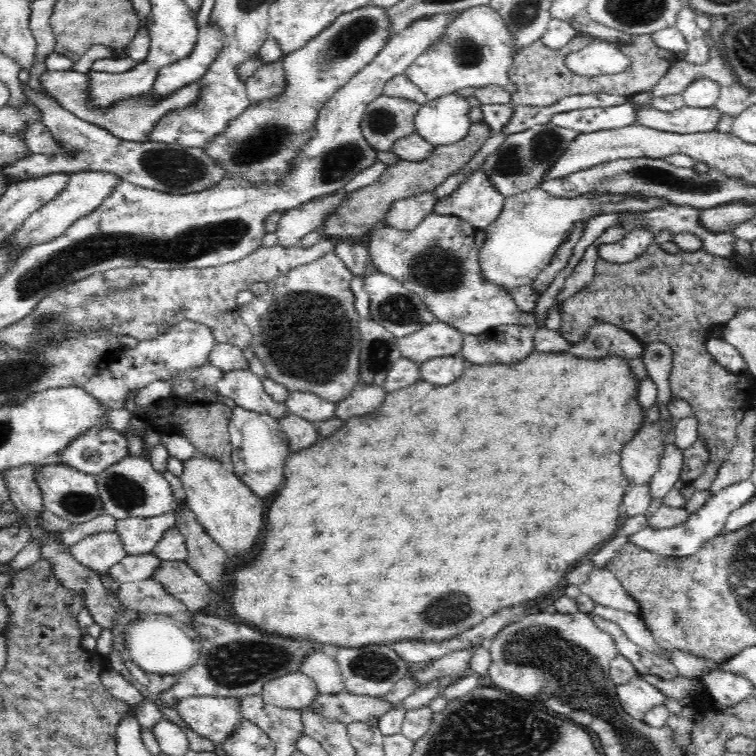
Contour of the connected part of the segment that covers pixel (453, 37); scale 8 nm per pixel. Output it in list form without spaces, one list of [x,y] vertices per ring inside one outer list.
[[[490,5],[470,7],[456,13],[436,38],[437,41],[418,55],[405,70],[408,79],[426,93],[427,100],[442,98],[467,86],[502,85],[513,93],[507,70],[514,61],[511,34],[502,17]]]

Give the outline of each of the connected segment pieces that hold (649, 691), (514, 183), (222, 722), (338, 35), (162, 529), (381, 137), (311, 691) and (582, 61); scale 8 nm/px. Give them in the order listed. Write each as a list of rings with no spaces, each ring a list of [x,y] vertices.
[[[640,676],[616,686],[616,693],[618,693],[622,707],[637,719],[642,719],[654,706],[665,706],[665,702],[670,699],[669,696],[665,696],[664,692],[660,692]]]
[[[553,123],[532,126],[529,130],[506,136],[506,140],[494,154],[486,158],[482,166],[488,171],[498,191],[505,198],[510,198],[514,194],[540,187],[541,178],[547,168],[550,168],[564,154],[566,148],[578,136],[579,133],[576,130],[564,129]]]
[[[185,696],[178,699],[175,710],[185,727],[209,739],[214,747],[224,744],[241,718],[237,698],[218,696]]]
[[[364,6],[352,12],[346,12],[332,22],[322,34],[318,34],[314,40],[310,40],[302,50],[290,54],[288,58],[280,58],[286,69],[288,88],[280,98],[264,100],[256,106],[248,106],[238,119],[231,123],[227,134],[216,141],[211,142],[207,147],[209,154],[216,158],[226,167],[226,175],[242,175],[253,181],[253,184],[260,182],[274,182],[290,166],[292,158],[300,152],[300,148],[306,141],[312,140],[317,133],[317,108],[324,106],[333,94],[348,84],[349,80],[361,71],[388,42],[387,16],[385,10]]]
[[[174,511],[152,518],[118,519],[115,530],[122,539],[128,555],[149,553],[162,540],[162,536],[176,528]]]
[[[381,94],[366,105],[360,129],[375,150],[392,154],[392,144],[398,138],[416,134],[414,115],[418,109],[417,102]]]
[[[302,672],[270,680],[262,686],[262,698],[282,708],[304,709],[316,700],[318,694],[314,680]]]
[[[590,35],[591,41],[572,54],[566,56],[566,67],[574,73],[584,76],[597,74],[620,74],[632,68],[632,58],[616,43],[604,41]]]

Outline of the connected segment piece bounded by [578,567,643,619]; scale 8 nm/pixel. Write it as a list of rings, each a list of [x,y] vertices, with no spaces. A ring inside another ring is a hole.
[[[600,567],[594,570],[588,576],[588,580],[578,584],[578,587],[580,587],[580,592],[591,597],[596,604],[602,604],[615,610],[624,610],[640,619],[643,618],[640,604],[628,595],[626,589],[620,583],[620,579],[608,567]]]

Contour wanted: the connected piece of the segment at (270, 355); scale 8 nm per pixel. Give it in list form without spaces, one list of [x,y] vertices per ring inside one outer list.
[[[328,252],[316,262],[292,268],[267,282],[268,290],[240,307],[240,317],[251,332],[251,347],[272,380],[289,391],[313,392],[320,398],[338,403],[358,384],[361,334],[355,296],[351,289],[352,271],[336,255]]]

